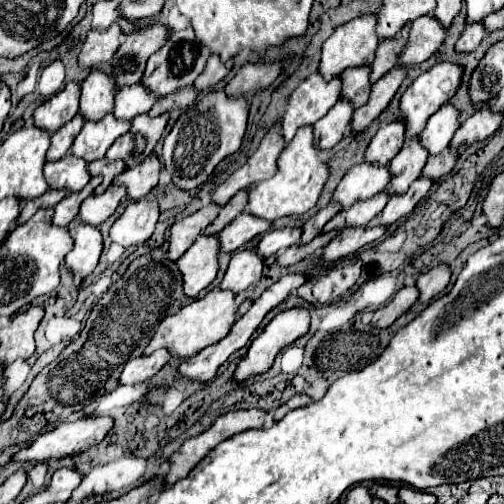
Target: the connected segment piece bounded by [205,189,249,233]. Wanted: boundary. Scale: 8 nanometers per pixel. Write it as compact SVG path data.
M241 189L241 193L237 193L237 195L223 207L223 211L219 213L219 217L209 225L209 229L205 229L205 233L219 233L219 231L221 231L225 225L229 225L239 213L243 213L247 195L249 195L249 189Z

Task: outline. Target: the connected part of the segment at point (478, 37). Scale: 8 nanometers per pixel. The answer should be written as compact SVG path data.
M473 23L473 25L467 25L463 35L459 37L459 41L455 43L455 51L457 53L471 53L479 47L479 43L483 41L485 37L485 29L483 29L483 23Z

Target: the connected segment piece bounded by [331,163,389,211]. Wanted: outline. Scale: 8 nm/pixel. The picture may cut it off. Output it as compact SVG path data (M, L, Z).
M369 163L355 165L341 179L337 189L333 191L333 203L341 205L341 209L349 209L357 201L365 201L377 193L381 193L389 183L387 167L377 167Z

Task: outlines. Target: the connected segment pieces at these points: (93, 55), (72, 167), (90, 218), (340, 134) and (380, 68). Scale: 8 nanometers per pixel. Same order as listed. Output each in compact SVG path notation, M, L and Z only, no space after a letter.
M111 25L107 31L89 31L83 49L79 53L79 65L91 69L99 63L107 63L113 59L119 45L121 45L121 29L117 25Z
M65 155L55 163L47 163L43 173L49 189L65 189L67 193L81 191L91 179L87 173L87 163L71 155Z
M111 185L103 195L91 195L81 203L81 211L79 211L79 221L99 227L105 219L109 219L119 201L125 197L125 189L123 187L115 187Z
M345 97L339 99L337 105L333 105L333 109L329 109L329 113L321 121L317 121L313 125L315 127L315 141L317 141L317 145L321 149L335 147L345 137L345 133L349 131L353 113L355 113L353 103L345 101Z
M403 29L399 35L391 37L391 39L383 39L375 51L375 61L371 63L373 67L373 81L377 81L379 77L383 77L389 69L395 67L397 57L401 55L401 49L405 47L405 37L407 37L407 29Z

